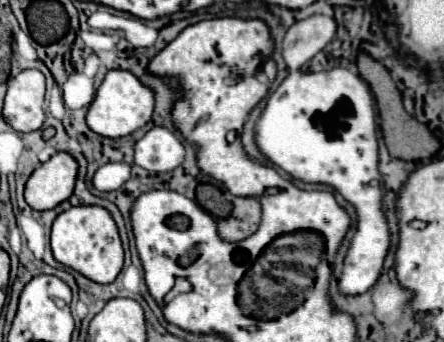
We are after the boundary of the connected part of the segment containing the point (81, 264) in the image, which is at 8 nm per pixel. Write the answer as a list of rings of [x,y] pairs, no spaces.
[[[73,206],[61,212],[53,222],[51,248],[57,262],[85,274],[99,284],[113,282],[123,268],[125,250],[119,236],[119,228],[111,212],[103,206]]]

